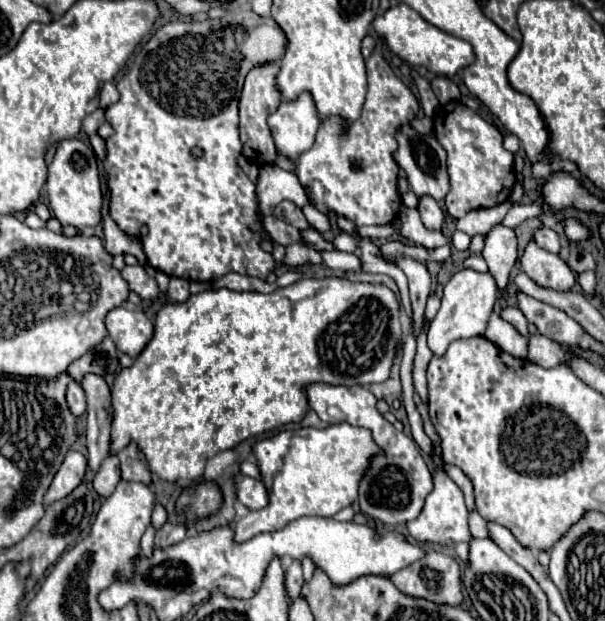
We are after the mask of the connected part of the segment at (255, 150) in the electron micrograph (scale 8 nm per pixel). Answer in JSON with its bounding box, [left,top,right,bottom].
[239,61,281,165]

